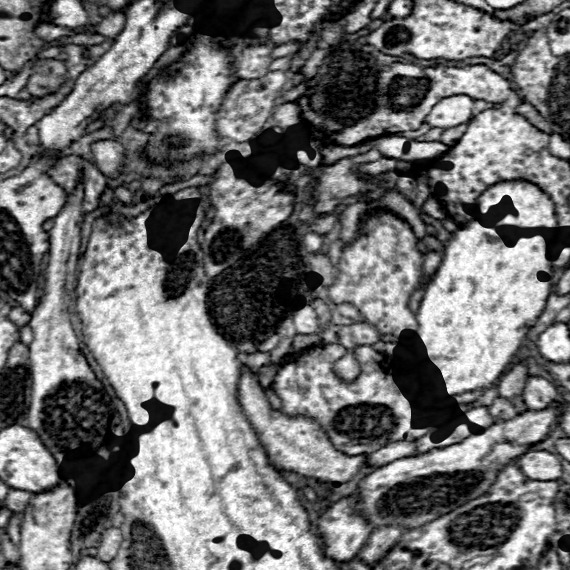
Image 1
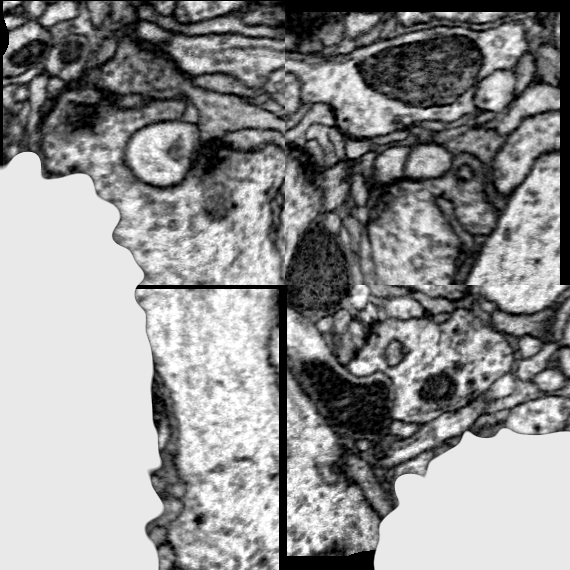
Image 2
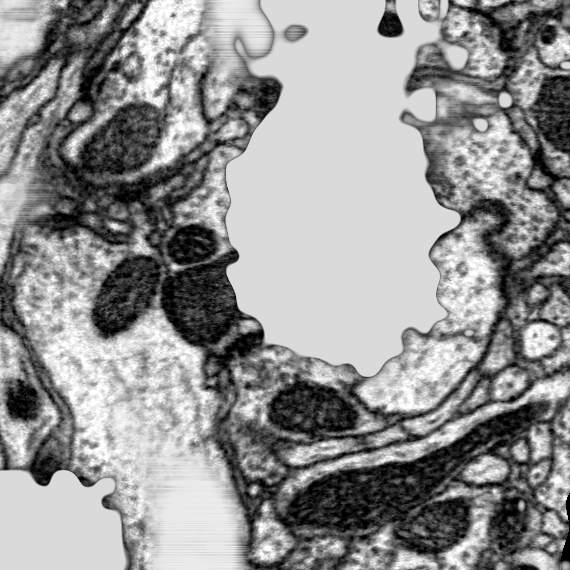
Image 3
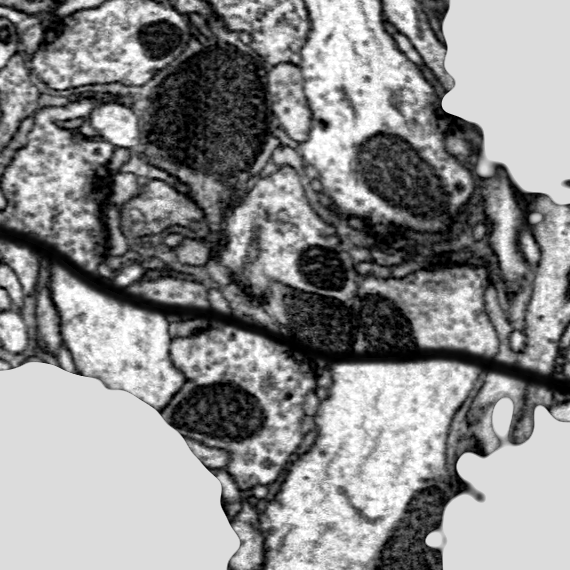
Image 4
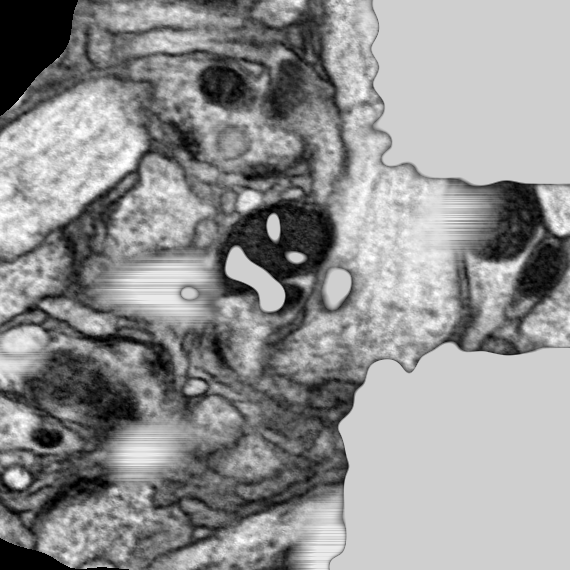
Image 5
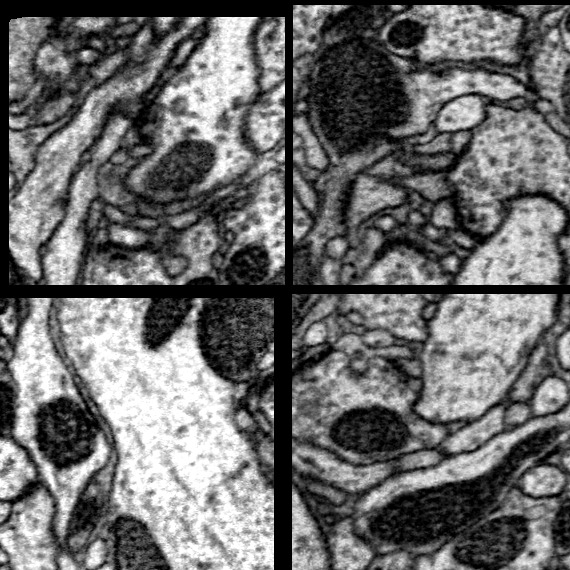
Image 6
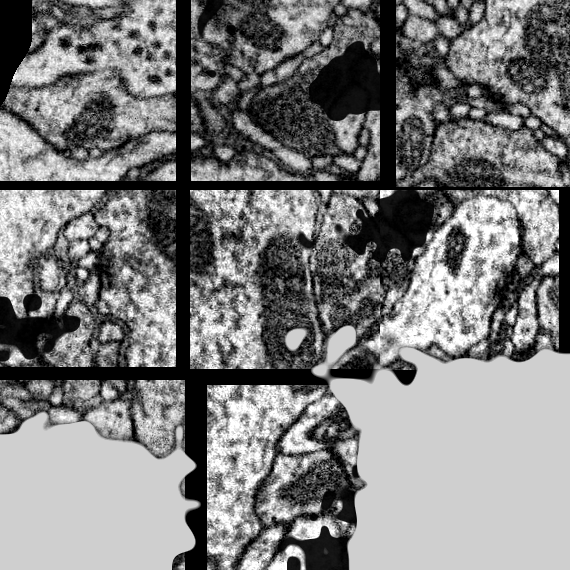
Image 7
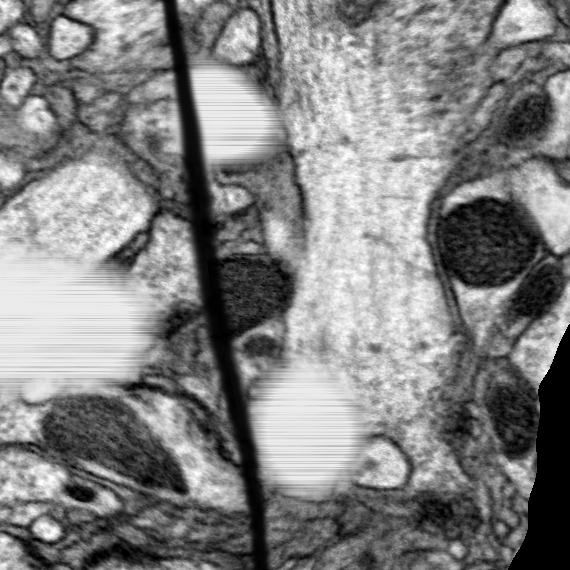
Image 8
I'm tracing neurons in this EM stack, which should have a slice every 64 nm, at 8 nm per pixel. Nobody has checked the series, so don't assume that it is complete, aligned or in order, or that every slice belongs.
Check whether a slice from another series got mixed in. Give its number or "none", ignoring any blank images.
7

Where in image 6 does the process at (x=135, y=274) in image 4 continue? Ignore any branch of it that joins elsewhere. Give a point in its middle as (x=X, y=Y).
(x=451, y=264)

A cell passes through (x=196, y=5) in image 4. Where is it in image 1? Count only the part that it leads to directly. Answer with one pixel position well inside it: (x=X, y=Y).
(x=400, y=8)

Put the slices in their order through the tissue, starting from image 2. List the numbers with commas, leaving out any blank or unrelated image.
2, 8, 5, 1, 6, 3, 4

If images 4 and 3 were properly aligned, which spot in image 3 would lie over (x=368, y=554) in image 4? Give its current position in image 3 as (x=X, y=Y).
(x=140, y=552)

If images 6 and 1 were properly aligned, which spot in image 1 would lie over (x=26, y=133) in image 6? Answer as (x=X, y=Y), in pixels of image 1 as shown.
(x=24, y=110)

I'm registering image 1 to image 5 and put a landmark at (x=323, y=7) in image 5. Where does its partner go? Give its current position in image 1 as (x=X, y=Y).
(x=312, y=535)

